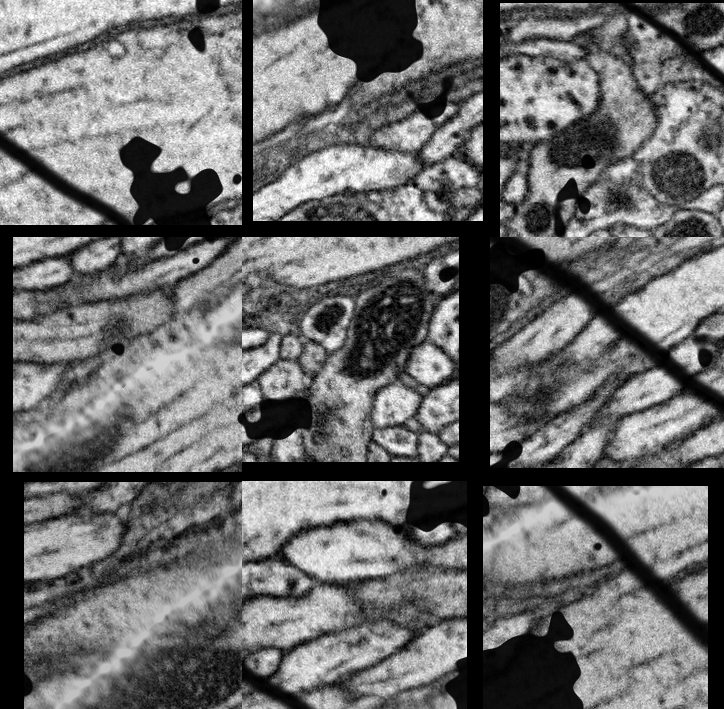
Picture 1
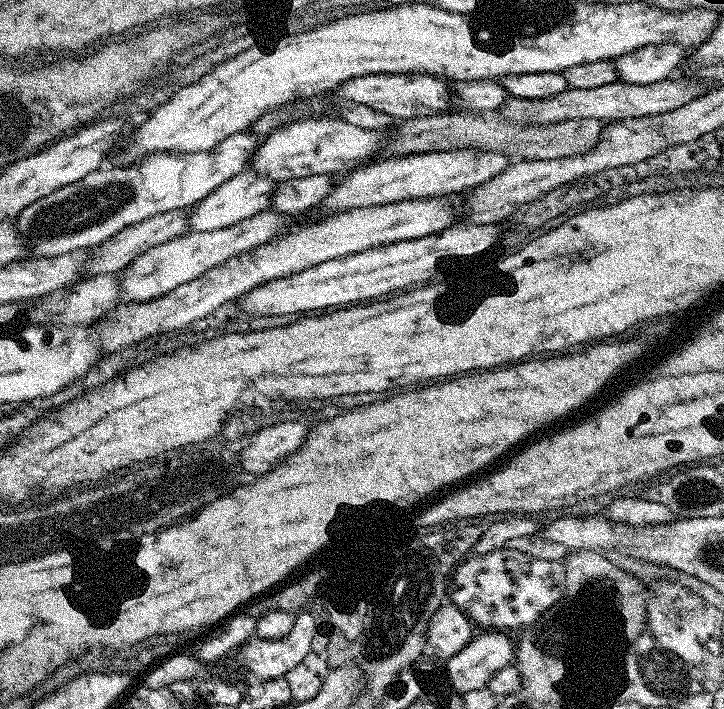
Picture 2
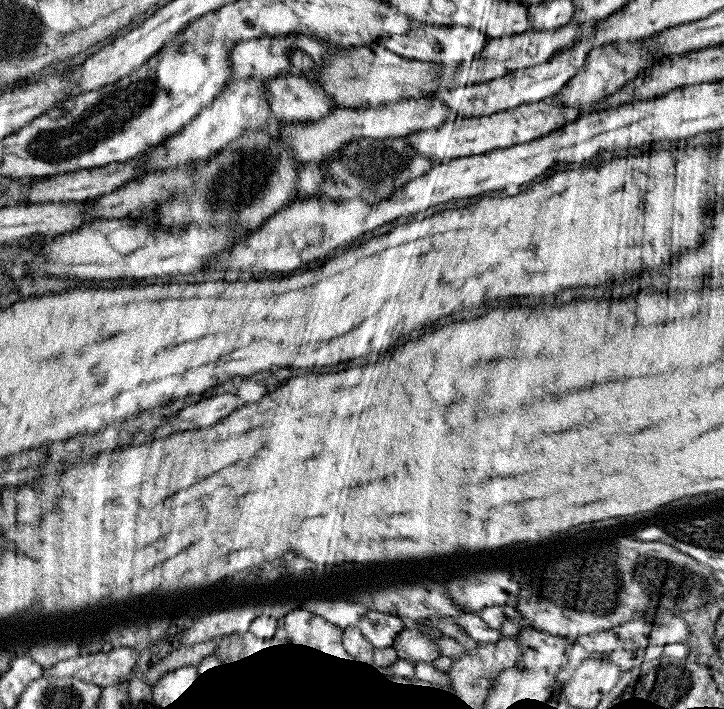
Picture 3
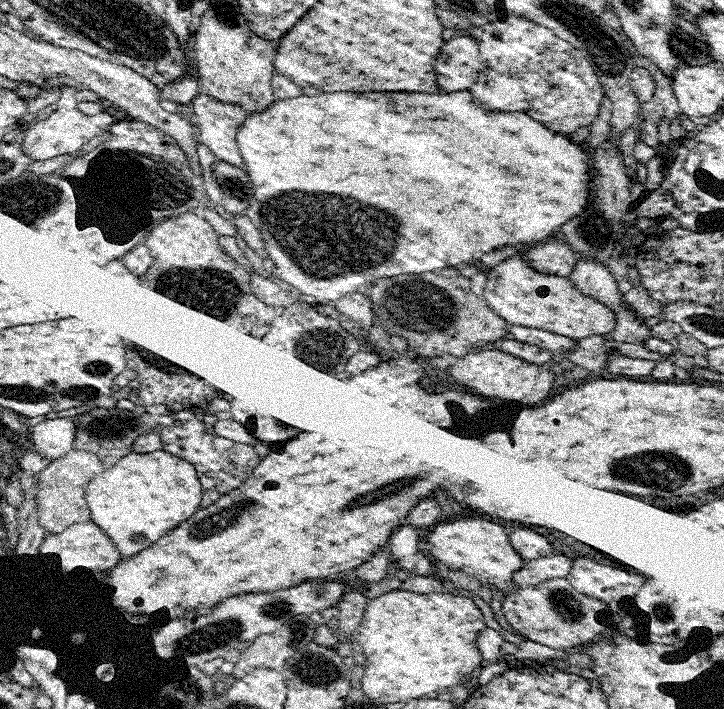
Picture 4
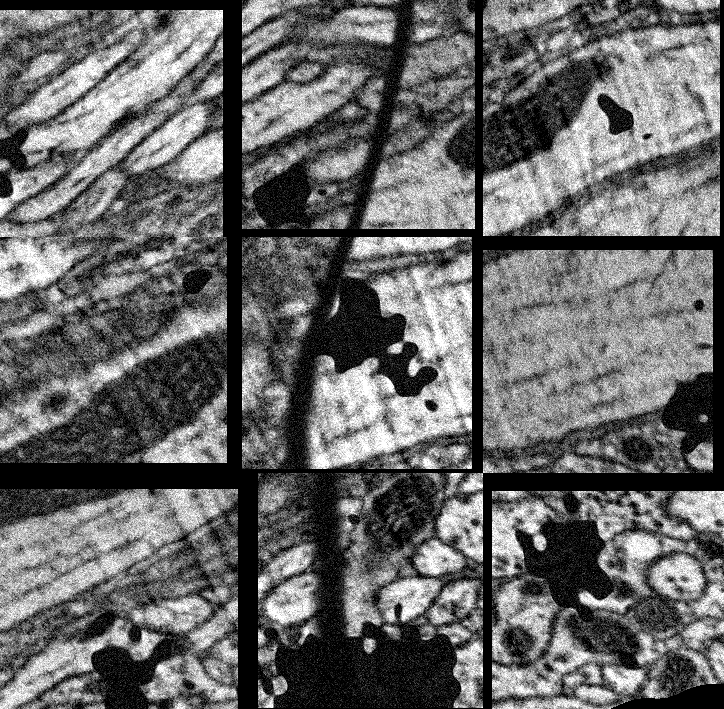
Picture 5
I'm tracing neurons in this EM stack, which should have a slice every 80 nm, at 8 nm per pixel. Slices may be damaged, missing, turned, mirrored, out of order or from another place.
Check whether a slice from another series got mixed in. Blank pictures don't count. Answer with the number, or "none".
4

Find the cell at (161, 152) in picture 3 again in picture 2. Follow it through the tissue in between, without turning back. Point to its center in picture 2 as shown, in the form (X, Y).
(240, 197)

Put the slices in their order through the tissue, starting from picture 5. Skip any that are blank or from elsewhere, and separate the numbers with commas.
5, 1, 2, 3

